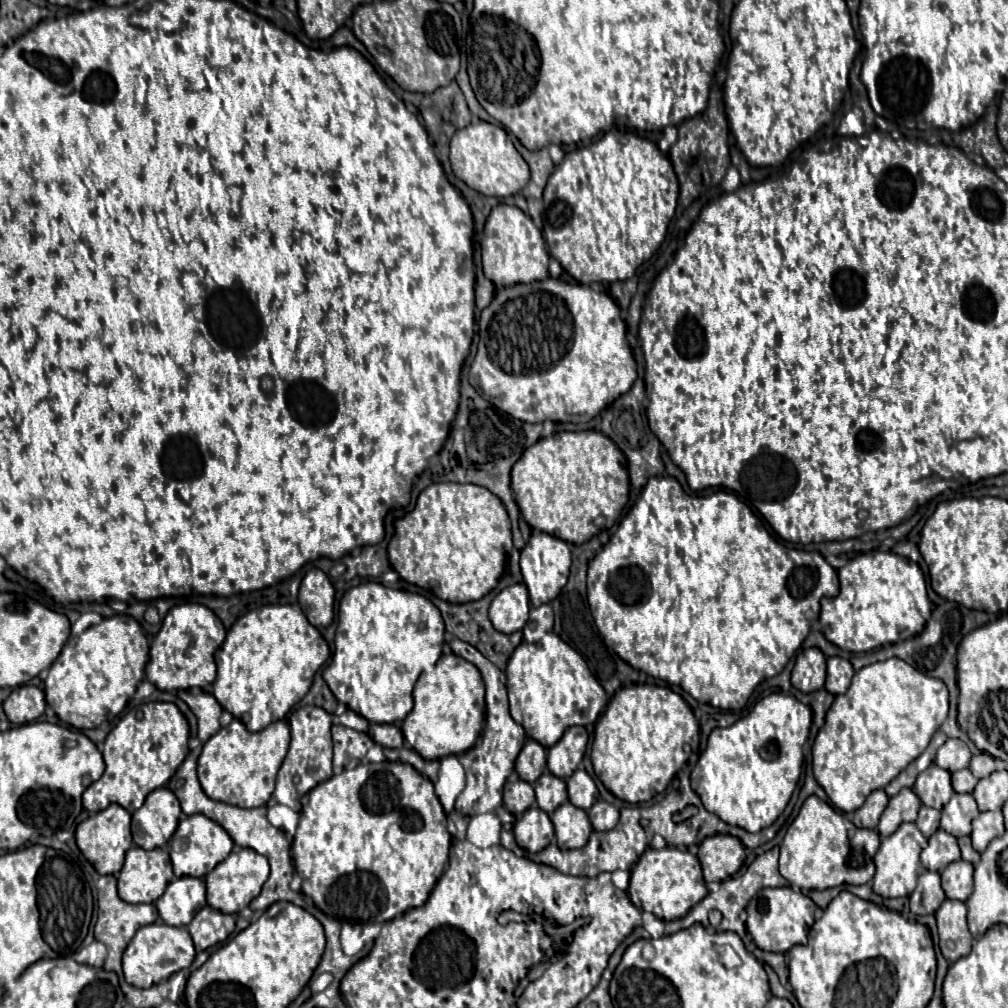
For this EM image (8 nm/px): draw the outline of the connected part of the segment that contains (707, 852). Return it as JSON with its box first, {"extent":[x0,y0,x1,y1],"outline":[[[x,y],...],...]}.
{"extent":[698,834,746,882],"outline":[[[716,834],[700,844],[698,860],[706,882],[720,882],[736,874],[746,860],[744,844],[730,834]]]}

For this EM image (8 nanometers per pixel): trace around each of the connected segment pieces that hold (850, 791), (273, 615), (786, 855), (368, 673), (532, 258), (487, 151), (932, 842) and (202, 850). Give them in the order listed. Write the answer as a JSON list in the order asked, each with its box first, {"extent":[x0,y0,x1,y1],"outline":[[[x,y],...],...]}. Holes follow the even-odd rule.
[{"extent":[812,658,948,814],"outline":[[[900,658],[876,662],[858,670],[852,678],[848,692],[836,696],[826,714],[824,726],[812,746],[812,772],[816,782],[824,788],[830,802],[850,814],[860,808],[866,796],[884,788],[894,780],[912,760],[916,760],[928,746],[934,732],[948,716],[948,688],[942,680],[930,678]]]},{"extent":[212,604,328,732],"outline":[[[298,604],[264,606],[244,614],[228,630],[216,654],[218,676],[212,694],[250,732],[258,732],[288,716],[290,708],[306,696],[316,670],[328,656],[326,640],[308,622]]]},{"extent":[780,796,880,890],"outline":[[[810,796],[790,824],[780,846],[780,874],[800,890],[826,890],[840,884],[868,884],[874,876],[874,854],[880,838],[874,830],[854,828],[824,800]]]},{"extent":[324,582,444,724],"outline":[[[366,582],[348,590],[338,608],[338,630],[334,640],[332,664],[324,670],[324,680],[332,694],[374,724],[400,724],[412,710],[412,688],[416,678],[442,654],[444,646],[444,622],[438,608],[424,596],[404,590],[392,590],[378,582]],[[426,622],[426,630],[418,630],[418,624]]]},{"extent":[482,204,548,288],"outline":[[[498,204],[492,208],[482,240],[482,266],[484,276],[492,280],[496,288],[512,286],[512,284],[530,284],[532,280],[548,278],[548,250],[542,238],[542,232],[534,226],[534,222],[516,206]]]},{"extent":[450,118,530,198],"outline":[[[474,118],[470,126],[458,130],[450,140],[450,164],[456,178],[460,178],[472,190],[484,196],[508,198],[520,192],[528,180],[530,170],[524,158],[516,152],[512,140],[504,132],[504,128],[496,124],[488,124],[480,118]]]},{"extent":[922,828,960,872],"outline":[[[942,828],[928,838],[928,846],[922,850],[922,864],[930,872],[942,872],[950,862],[960,860],[960,848],[952,834]]]},{"extent":[168,814,234,878],"outline":[[[194,814],[194,816],[184,818],[178,824],[176,832],[168,840],[168,854],[170,854],[176,876],[204,878],[216,864],[220,864],[232,852],[232,846],[234,842],[222,826],[218,826],[216,822],[212,822],[210,818],[202,814]]]}]

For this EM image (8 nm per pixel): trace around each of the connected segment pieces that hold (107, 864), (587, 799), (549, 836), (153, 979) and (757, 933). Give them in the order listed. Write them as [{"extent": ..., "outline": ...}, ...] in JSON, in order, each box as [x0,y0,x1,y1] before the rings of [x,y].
[{"extent":[76,804,132,874],"outline":[[[110,804],[106,810],[86,818],[76,828],[76,844],[80,852],[86,856],[86,860],[96,868],[98,874],[114,874],[124,866],[124,854],[128,848],[132,848],[132,836],[130,836],[130,814],[118,806]]]},{"extent":[568,768,598,810],"outline":[[[578,768],[568,780],[568,798],[574,806],[582,808],[582,810],[588,810],[596,800],[598,800],[598,790],[596,790],[596,784],[594,780],[586,774],[586,770]]]},{"extent":[514,806,554,852],"outline":[[[532,806],[516,822],[514,836],[518,846],[526,852],[540,852],[554,840],[554,826],[544,810]]]},{"extent":[122,922,194,988],"outline":[[[154,922],[154,924],[142,926],[134,934],[128,948],[124,950],[122,968],[124,968],[124,978],[128,984],[136,988],[150,988],[152,984],[158,984],[160,980],[168,978],[170,974],[188,968],[192,960],[194,960],[194,944],[188,930],[168,926],[164,922]]]},{"extent":[746,888,816,952],"outline":[[[764,888],[760,890],[750,904],[746,906],[748,920],[746,928],[752,934],[756,946],[766,952],[788,952],[796,944],[806,944],[808,930],[814,924],[816,904],[804,896],[802,892],[794,892],[792,888]]]}]

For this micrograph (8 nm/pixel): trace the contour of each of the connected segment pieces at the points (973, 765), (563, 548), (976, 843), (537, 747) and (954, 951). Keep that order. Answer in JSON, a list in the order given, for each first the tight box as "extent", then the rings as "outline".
[{"extent":[970,752,996,778],"outline":[[[984,752],[978,754],[978,756],[974,756],[972,762],[970,762],[970,772],[972,772],[976,778],[990,776],[994,770],[996,770],[996,762],[994,762],[994,758],[988,756],[988,754],[984,754]]]},{"extent":[520,530,571,606],"outline":[[[540,530],[532,532],[532,538],[528,540],[528,544],[524,546],[522,556],[520,556],[522,578],[524,578],[524,584],[530,592],[530,604],[532,606],[548,604],[550,600],[554,600],[560,594],[560,590],[566,586],[571,563],[570,547],[564,540],[550,536],[550,534],[544,534]]]},{"extent":[972,812,1004,852],"outline":[[[980,812],[978,818],[972,822],[972,848],[976,852],[984,852],[984,848],[990,844],[990,840],[1004,834],[1004,820],[1002,812]]]},{"extent":[516,740,546,782],"outline":[[[528,740],[516,760],[516,772],[524,782],[536,782],[546,770],[546,748],[536,740]]]},{"extent":[936,900,972,962],"outline":[[[944,900],[936,912],[940,952],[948,962],[966,956],[972,946],[972,934],[966,926],[966,904],[958,900]]]}]

